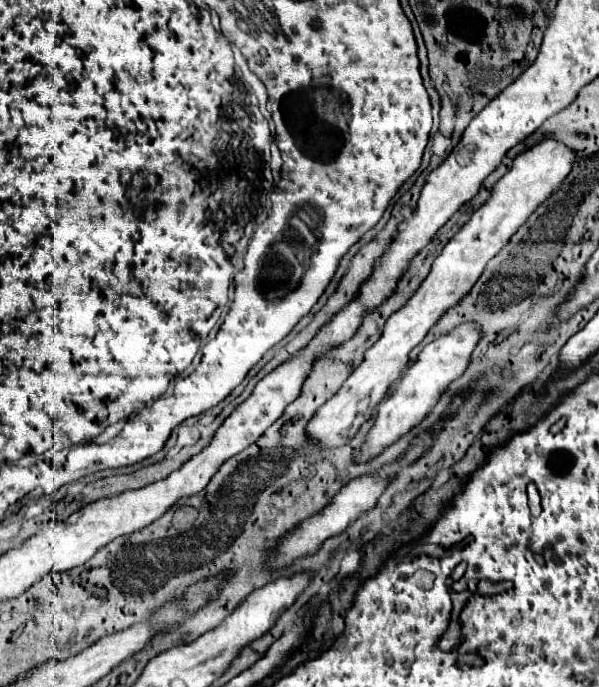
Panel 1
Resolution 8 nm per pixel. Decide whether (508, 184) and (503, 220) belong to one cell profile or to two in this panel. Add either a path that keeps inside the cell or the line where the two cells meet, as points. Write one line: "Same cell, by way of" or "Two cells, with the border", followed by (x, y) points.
Same cell, by way of (507, 220)

